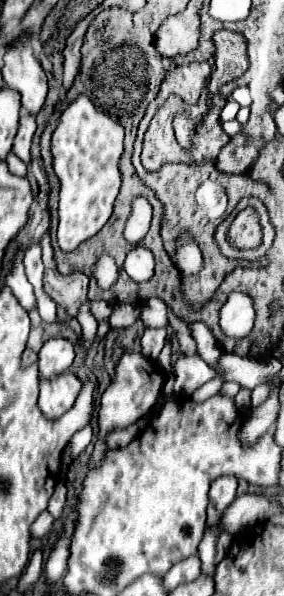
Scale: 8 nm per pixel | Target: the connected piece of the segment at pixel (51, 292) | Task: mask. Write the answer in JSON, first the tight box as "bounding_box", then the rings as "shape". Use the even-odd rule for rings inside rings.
{"bounding_box":[42,230,89,318],"shape":[[[50,230],[44,232],[44,238],[42,238],[42,260],[44,260],[44,266],[46,266],[46,272],[44,272],[44,292],[58,304],[62,306],[72,318],[78,316],[78,308],[82,304],[88,302],[86,298],[86,290],[80,290],[76,292],[74,286],[68,286],[68,280],[83,281],[88,288],[89,277],[85,276],[79,271],[75,271],[72,274],[62,276],[56,268],[56,260],[54,260],[54,246],[52,246],[52,238],[50,238]]]}

